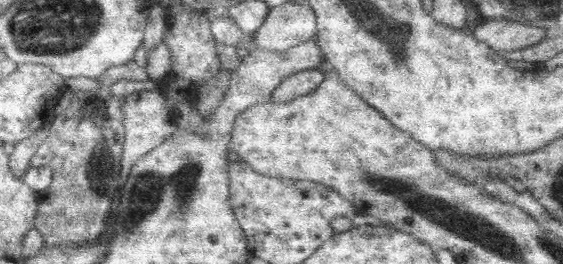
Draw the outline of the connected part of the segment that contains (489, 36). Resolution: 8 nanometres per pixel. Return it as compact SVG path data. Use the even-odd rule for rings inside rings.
M508 19L487 20L474 27L473 36L496 52L527 49L546 37L546 30L533 25L522 25Z

